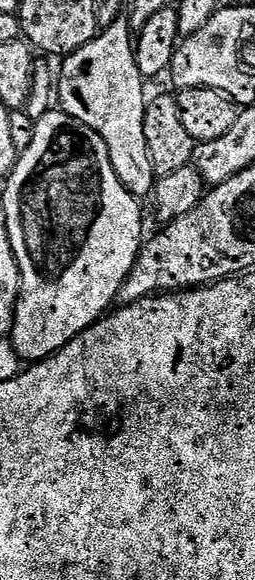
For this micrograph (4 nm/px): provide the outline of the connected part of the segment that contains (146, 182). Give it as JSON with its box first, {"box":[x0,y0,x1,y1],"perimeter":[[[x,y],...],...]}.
{"box":[58,18,158,198],"perimeter":[[[124,18],[114,21],[105,32],[103,29],[89,44],[63,57],[61,64],[64,65],[60,68],[60,74],[58,70],[59,107],[78,122],[92,127],[106,142],[116,178],[128,188],[133,196],[144,198],[147,192],[149,195],[158,179],[158,173],[148,153],[148,143],[144,133],[144,110],[146,107],[144,84],[146,84],[146,80],[138,70],[134,31],[129,21]]]}

